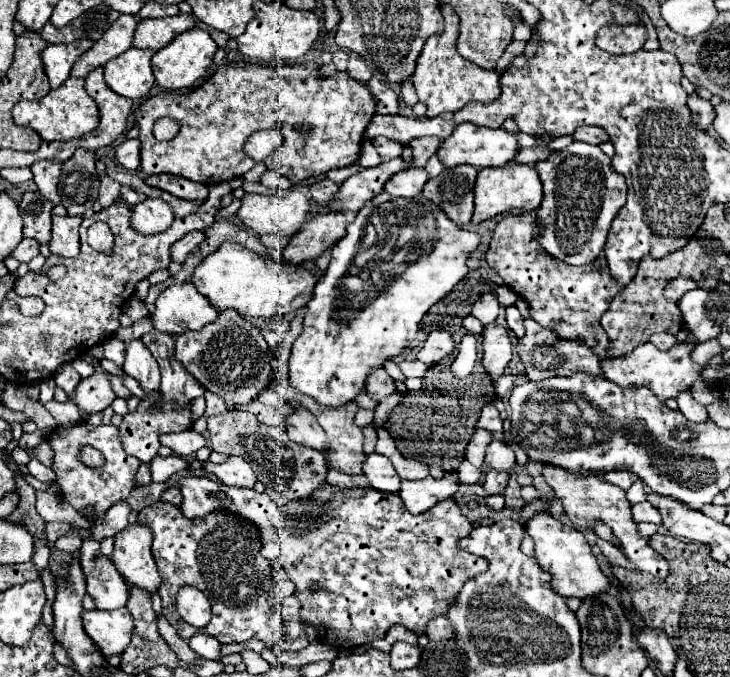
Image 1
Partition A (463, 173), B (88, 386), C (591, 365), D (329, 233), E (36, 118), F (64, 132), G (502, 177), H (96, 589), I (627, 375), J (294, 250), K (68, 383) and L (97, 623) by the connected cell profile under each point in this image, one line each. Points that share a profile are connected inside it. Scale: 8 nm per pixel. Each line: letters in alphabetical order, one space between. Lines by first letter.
A
B
C
D J
E F
G
H
I
K
L

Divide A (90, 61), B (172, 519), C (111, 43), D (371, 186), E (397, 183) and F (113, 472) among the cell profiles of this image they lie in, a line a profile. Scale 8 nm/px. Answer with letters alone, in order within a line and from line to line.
A C
B
D
E
F

